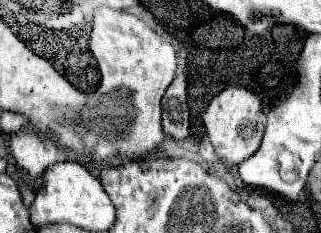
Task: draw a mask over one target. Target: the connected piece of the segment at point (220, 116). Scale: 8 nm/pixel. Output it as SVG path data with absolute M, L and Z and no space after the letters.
M228 87L220 91L206 111L202 113L202 123L216 155L230 167L238 167L246 157L250 157L262 141L266 115L262 113L262 101L258 95L244 87Z

